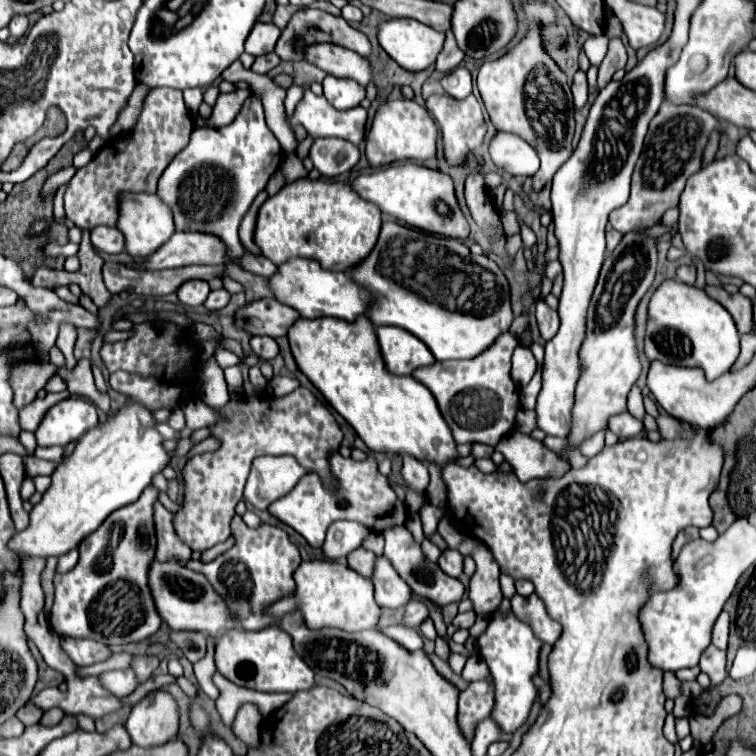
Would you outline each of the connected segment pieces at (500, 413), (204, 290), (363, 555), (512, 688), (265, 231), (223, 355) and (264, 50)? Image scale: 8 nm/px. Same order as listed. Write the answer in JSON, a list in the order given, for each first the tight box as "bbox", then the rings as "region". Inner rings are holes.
[{"bbox":[412,332,520,446],"region":[[[504,332],[498,340],[494,340],[492,348],[486,348],[486,352],[474,360],[434,362],[430,368],[418,368],[418,372],[412,372],[412,378],[422,382],[434,394],[458,444],[484,442],[496,446],[498,440],[514,428],[514,418],[520,408],[520,392],[510,378],[510,358],[516,344],[518,338]]]},{"bbox":[178,280,210,306],"region":[[[190,280],[178,288],[178,298],[188,306],[200,306],[208,298],[208,292],[210,288],[206,280]]]},{"bbox":[346,548,376,578],"region":[[[356,548],[354,552],[350,552],[350,556],[346,556],[346,562],[352,570],[356,570],[358,574],[370,578],[372,576],[372,564],[374,564],[374,558],[376,554],[372,550],[366,550],[366,548]]]},{"bbox":[478,614,542,734],"region":[[[514,614],[508,616],[492,616],[486,632],[478,638],[480,656],[486,660],[490,674],[496,684],[494,708],[490,718],[500,726],[502,732],[512,734],[530,712],[530,706],[536,696],[536,686],[532,684],[532,676],[538,672],[538,652],[542,642],[532,634],[530,626],[520,622]]]},{"bbox":[254,178,380,272],"region":[[[300,178],[284,184],[260,206],[254,242],[262,256],[276,266],[292,256],[302,256],[318,260],[326,270],[346,272],[370,254],[378,240],[380,226],[380,208],[362,200],[348,182]],[[310,234],[314,238],[310,238]]]},{"bbox":[216,348,240,368],"region":[[[218,348],[216,350],[216,360],[220,364],[220,368],[228,368],[228,366],[236,366],[240,362],[240,358],[236,354],[232,354],[230,350],[224,350],[224,348]]]},{"bbox":[246,22,280,56],"region":[[[256,22],[250,36],[246,38],[246,52],[252,56],[268,54],[274,50],[278,38],[280,38],[280,30],[274,24]]]}]

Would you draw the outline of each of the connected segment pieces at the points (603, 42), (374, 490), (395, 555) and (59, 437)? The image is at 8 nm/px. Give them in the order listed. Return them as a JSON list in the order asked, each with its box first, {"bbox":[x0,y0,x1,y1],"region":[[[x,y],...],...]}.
[{"bbox":[584,34,608,66],"region":[[[602,34],[602,36],[590,36],[586,42],[584,42],[584,52],[590,60],[592,66],[600,66],[600,62],[604,60],[606,56],[606,50],[608,50],[608,36]]]},{"bbox":[268,452,406,548],"region":[[[334,452],[330,456],[330,466],[332,474],[336,474],[340,482],[336,492],[326,490],[318,474],[308,472],[284,498],[274,502],[268,512],[280,522],[294,528],[298,534],[302,534],[312,548],[320,548],[324,544],[326,530],[334,520],[354,520],[374,532],[384,532],[390,526],[406,522],[406,506],[390,488],[388,478],[378,472],[378,464],[374,458],[356,462],[352,458],[342,458],[338,452]]]},{"bbox":[384,528,464,606],"region":[[[390,528],[390,532],[384,532],[384,538],[386,538],[386,546],[384,546],[386,558],[392,562],[392,566],[400,574],[400,578],[412,588],[412,592],[434,600],[438,606],[446,606],[450,602],[460,602],[462,600],[462,596],[464,596],[464,584],[458,578],[450,578],[448,574],[444,574],[438,568],[438,564],[430,562],[422,554],[420,546],[414,542],[412,534],[406,528]]]},{"bbox":[34,398,98,446],"region":[[[66,398],[54,404],[42,418],[34,436],[38,446],[66,446],[98,424],[96,406],[84,398]]]}]

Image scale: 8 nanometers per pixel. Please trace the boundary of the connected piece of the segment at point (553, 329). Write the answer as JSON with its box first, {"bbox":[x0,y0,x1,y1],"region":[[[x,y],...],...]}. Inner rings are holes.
{"bbox":[536,300,560,340],"region":[[[542,300],[536,304],[536,322],[538,322],[538,330],[540,330],[540,336],[544,340],[550,340],[554,338],[554,334],[558,332],[558,324],[560,324],[560,318],[558,318],[558,312],[556,310],[550,310]]]}

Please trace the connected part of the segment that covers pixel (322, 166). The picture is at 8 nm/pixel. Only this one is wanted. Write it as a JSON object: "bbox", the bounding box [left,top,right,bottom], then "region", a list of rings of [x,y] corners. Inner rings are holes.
{"bbox":[310,138,358,178],"region":[[[318,138],[310,148],[310,158],[322,176],[334,178],[358,162],[358,148],[348,140]]]}

